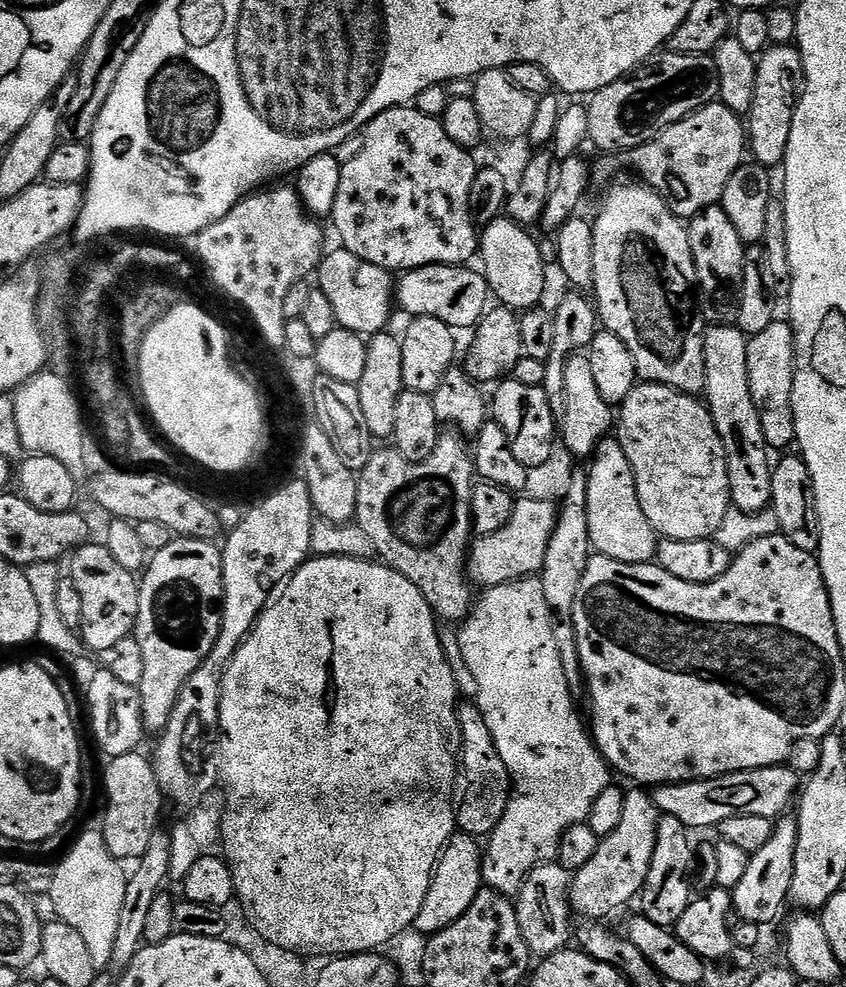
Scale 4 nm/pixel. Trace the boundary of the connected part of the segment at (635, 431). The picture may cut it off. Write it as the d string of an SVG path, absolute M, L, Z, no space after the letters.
M637 383L623 404L619 405L614 436L622 450L626 450L626 458L630 458L642 514L646 514L657 534L665 540L713 539L718 526L722 526L722 518L726 518L732 495L726 466L726 446L722 446L722 438L718 438L718 430L714 426L714 418L708 413L707 403L665 384Z

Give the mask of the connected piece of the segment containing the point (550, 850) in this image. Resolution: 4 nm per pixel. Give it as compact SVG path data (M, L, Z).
M539 579L515 580L489 588L483 595L481 600L479 597L473 603L472 611L459 625L458 633L463 657L478 682L474 703L490 729L490 738L494 738L498 754L502 754L502 762L506 762L512 793L508 797L506 814L502 814L502 822L498 822L492 835L487 837L482 874L487 887L515 898L530 870L555 861L562 834L566 834L570 826L587 821L590 806L594 806L598 794L613 783L614 772L608 767L604 755L596 749L585 721L584 724L580 721L577 701L562 671L554 630L550 630L550 610Z

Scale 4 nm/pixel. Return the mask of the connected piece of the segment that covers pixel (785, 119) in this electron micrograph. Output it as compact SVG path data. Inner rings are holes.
M791 43L769 47L757 59L754 82L754 106L746 117L746 148L751 159L772 170L783 165L786 146L790 142L790 126L794 126L796 101L804 86L804 67L800 49Z

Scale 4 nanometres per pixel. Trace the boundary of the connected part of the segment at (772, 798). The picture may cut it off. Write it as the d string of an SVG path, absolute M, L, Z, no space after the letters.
M775 764L769 768L735 772L715 776L709 780L691 780L685 784L661 784L651 793L651 797L659 812L670 818L678 818L678 822L685 824L688 829L715 829L722 822L726 822L726 818L742 814L755 814L757 818L770 818L775 822L793 807L801 787L801 777L791 768Z

